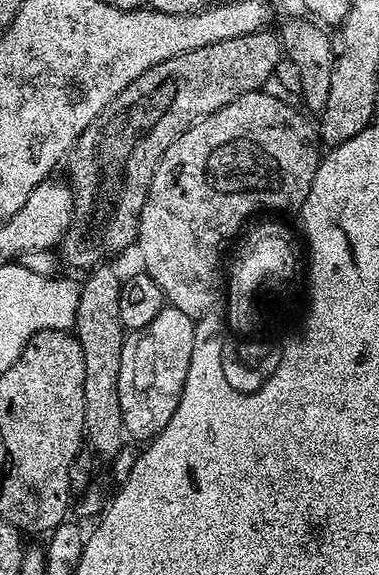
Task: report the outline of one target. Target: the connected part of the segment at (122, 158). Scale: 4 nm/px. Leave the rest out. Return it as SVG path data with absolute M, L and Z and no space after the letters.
M263 29L245 35L232 37L228 41L216 41L216 45L204 45L188 53L180 53L160 65L152 65L128 89L115 97L105 111L84 129L74 144L69 156L70 179L76 196L76 222L71 226L60 251L66 255L79 255L86 269L93 269L103 262L106 254L118 255L135 246L138 241L138 222L156 173L156 165L164 157L168 145L176 141L194 123L224 109L236 97L249 91L261 91L265 82L274 74L276 65L284 58L279 36Z

